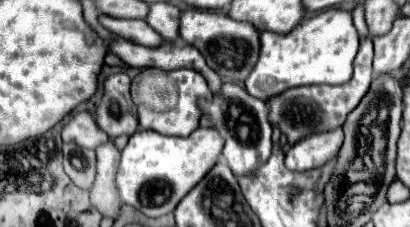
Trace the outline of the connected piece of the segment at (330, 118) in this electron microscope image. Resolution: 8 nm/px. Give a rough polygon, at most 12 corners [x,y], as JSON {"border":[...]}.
{"border":[[364,36],[342,86],[288,88],[268,120],[296,144],[344,124],[372,82]]}

